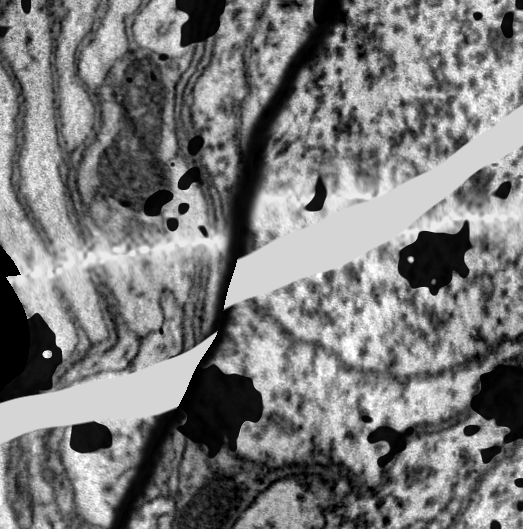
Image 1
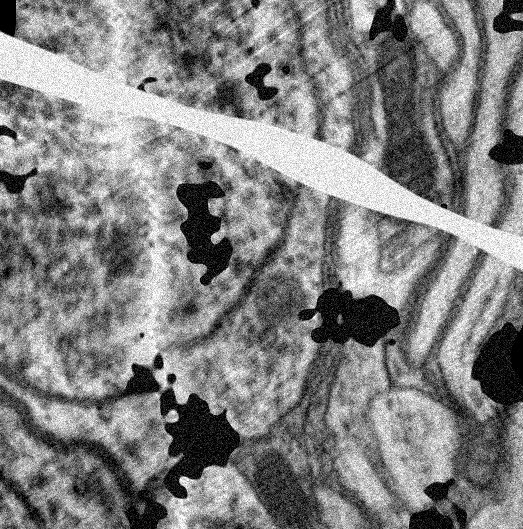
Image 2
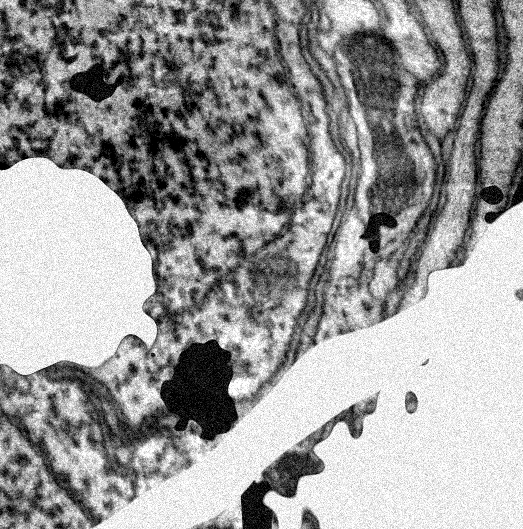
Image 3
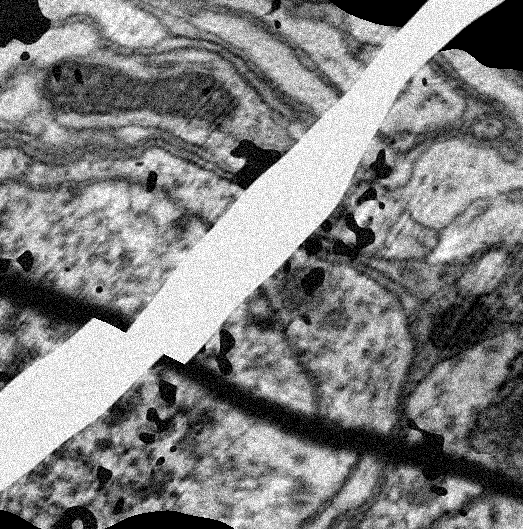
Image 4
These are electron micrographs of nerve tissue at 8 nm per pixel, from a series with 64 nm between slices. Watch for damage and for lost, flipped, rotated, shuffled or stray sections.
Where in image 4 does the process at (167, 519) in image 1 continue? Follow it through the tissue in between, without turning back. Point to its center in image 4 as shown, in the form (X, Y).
(486, 274)

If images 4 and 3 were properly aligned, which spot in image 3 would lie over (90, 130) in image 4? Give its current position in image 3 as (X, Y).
(339, 84)

